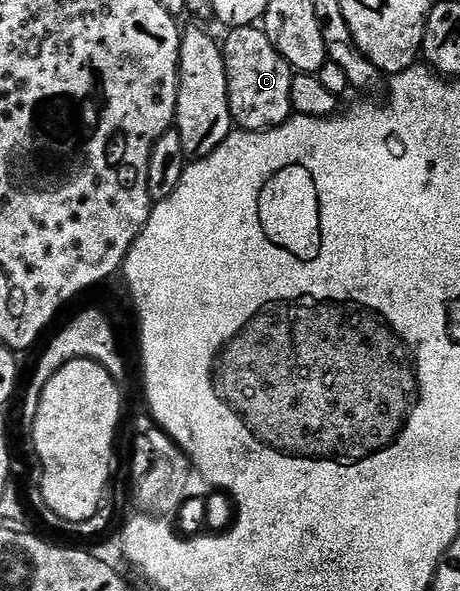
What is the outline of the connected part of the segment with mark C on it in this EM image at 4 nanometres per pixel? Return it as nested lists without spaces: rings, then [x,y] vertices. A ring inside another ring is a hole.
[[[236,26],[226,31],[227,39],[222,39],[225,72],[229,84],[229,104],[234,125],[240,130],[271,130],[280,126],[292,117],[291,108],[291,80],[293,69],[281,52],[270,43],[269,36],[263,28],[254,26]]]

